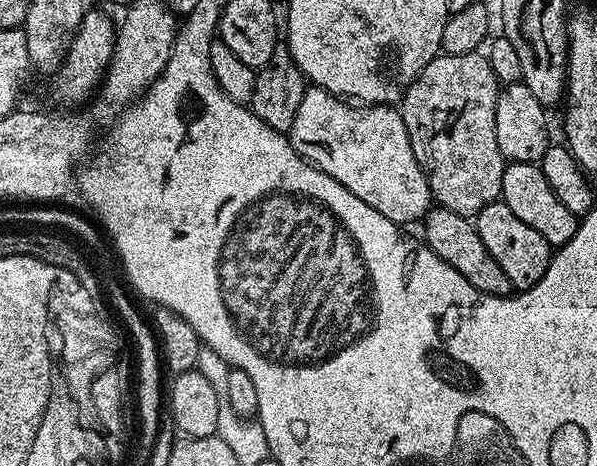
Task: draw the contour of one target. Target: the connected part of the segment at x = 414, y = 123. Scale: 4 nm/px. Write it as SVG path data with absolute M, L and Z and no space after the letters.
M477 51L467 53L466 55L450 55L449 53L441 52L430 63L426 63L426 67L414 79L414 83L410 83L410 87L404 92L404 96L400 98L398 108L402 115L402 123L406 123L406 131L410 135L410 147L414 151L414 159L418 159L418 163L422 167L422 171L428 180L428 186L432 192L435 204L439 208L449 209L458 215L472 219L482 211L482 207L486 207L490 203L500 200L502 171L504 170L506 162L502 151L498 151L498 135L496 134L494 115L496 114L496 104L498 103L498 95L500 94L501 88L501 82L496 80L488 58L483 52Z

